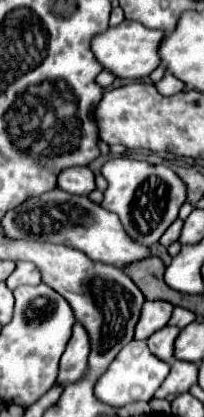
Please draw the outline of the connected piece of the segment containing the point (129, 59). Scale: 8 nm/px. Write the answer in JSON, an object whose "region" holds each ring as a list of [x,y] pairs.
{"region":[[[125,20],[123,24],[109,28],[109,32],[103,32],[101,36],[93,38],[93,54],[107,70],[111,70],[119,78],[145,78],[161,66],[157,48],[165,36],[167,34],[161,30],[151,30],[143,24]]]}

